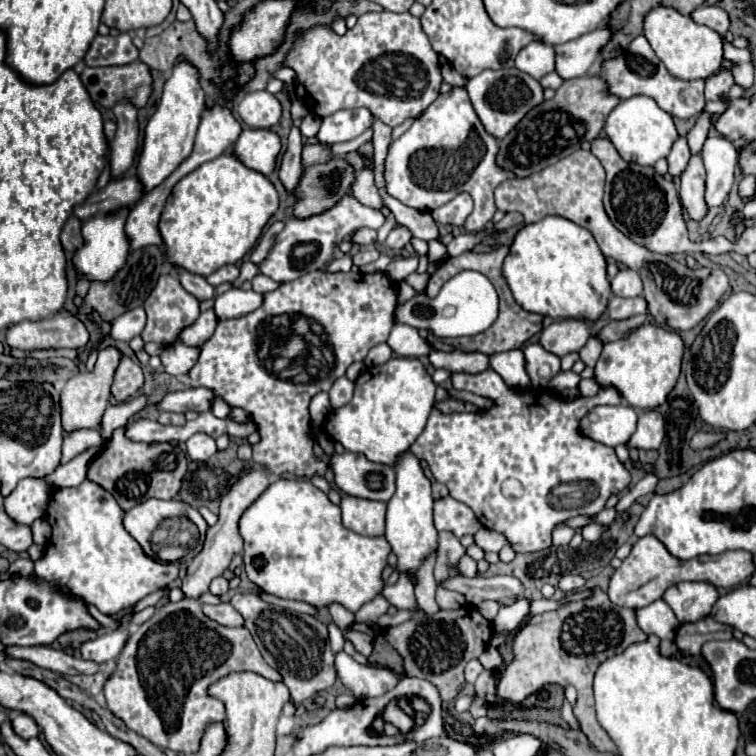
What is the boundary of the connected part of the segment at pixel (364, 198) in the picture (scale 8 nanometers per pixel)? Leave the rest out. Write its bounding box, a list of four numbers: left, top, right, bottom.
[352,167,382,209]

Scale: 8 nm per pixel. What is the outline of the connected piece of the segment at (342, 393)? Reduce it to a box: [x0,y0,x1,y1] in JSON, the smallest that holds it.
[330,377,354,409]

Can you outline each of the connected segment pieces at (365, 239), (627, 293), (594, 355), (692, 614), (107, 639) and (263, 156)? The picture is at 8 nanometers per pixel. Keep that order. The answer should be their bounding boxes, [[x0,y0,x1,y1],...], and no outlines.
[[352,229,376,245],[612,269,642,297],[578,337,602,367],[662,581,718,623],[80,623,128,663],[232,129,282,175]]

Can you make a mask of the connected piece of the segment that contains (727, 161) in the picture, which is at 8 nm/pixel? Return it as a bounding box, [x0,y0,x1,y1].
[702,135,738,207]

